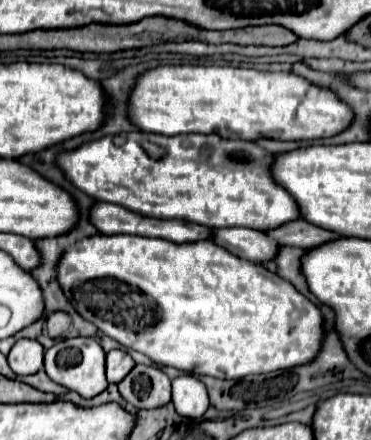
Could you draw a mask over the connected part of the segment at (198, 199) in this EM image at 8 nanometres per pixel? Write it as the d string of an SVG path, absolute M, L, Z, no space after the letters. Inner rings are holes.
M131 131L131 133L117 133L117 135L107 135L107 137L101 137L101 139L95 139L95 141L87 141L83 145L79 145L77 149L73 151L61 151L57 155L57 167L63 171L65 179L71 181L79 191L87 193L89 197L97 199L97 201L107 201L107 203L119 203L131 211L139 211L141 215L151 215L151 217L161 217L161 219L191 219L191 223L203 223L205 227L249 227L249 229L257 229L257 231L267 231L271 227L279 227L287 221L295 221L299 219L299 211L295 209L295 201L291 199L291 195L281 189L279 185L273 183L267 167L271 165L273 161L273 155L265 149L261 149L259 145L251 143L251 141L241 141L241 139L223 139L219 135L175 135L175 137L163 137L163 135L147 135L147 133L141 133L141 131ZM149 141L149 143L157 143L159 147L165 149L165 155L159 157L159 159L153 159L145 149L143 149L143 143ZM203 143L211 143L213 145L213 153L209 157L199 157L199 147Z

